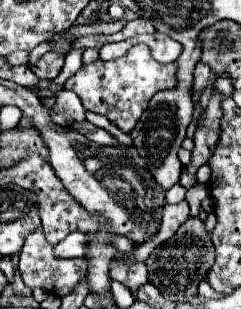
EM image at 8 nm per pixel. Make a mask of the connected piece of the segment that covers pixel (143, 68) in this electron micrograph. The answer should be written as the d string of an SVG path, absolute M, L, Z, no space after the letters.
M137 44L123 58L115 62L97 60L93 64L83 66L75 76L71 76L65 82L65 88L73 90L81 98L87 110L103 114L109 120L113 120L113 124L117 124L123 132L131 132L139 116L147 108L147 102L151 100L151 96L159 90L173 88L177 84L175 72L177 72L177 64L155 62L149 54L149 48L143 44Z

